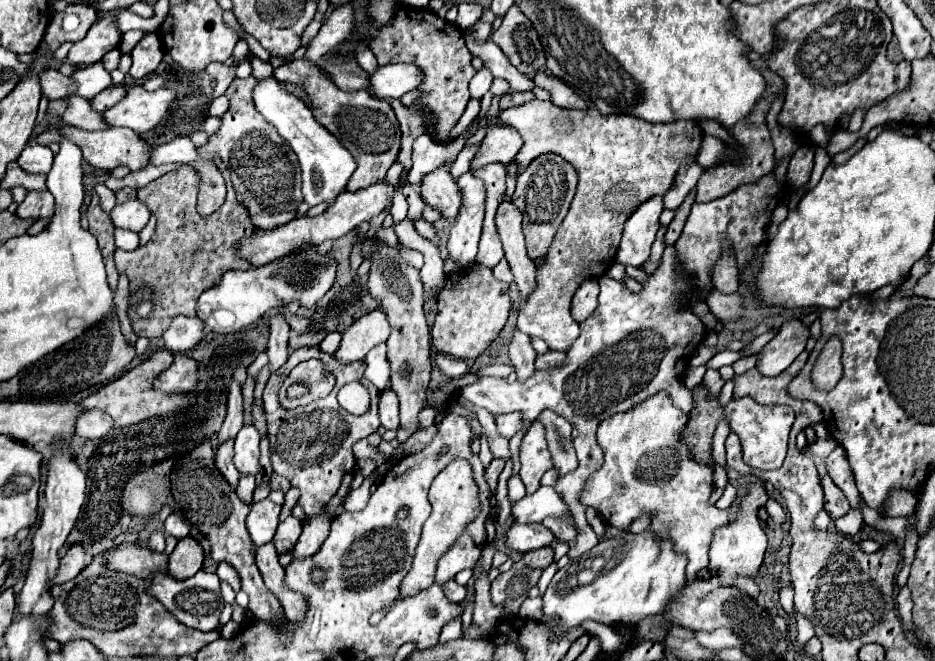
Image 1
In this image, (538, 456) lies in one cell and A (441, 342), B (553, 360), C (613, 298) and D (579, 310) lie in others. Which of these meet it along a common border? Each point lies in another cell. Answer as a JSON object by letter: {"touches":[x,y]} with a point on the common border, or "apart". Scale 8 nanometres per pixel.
{"A":"apart","B":"apart","C":{"touches":[520,445]},"D":"apart"}

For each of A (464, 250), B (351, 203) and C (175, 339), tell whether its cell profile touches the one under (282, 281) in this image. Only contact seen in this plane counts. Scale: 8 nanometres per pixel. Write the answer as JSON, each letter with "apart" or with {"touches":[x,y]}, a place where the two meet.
{"A":"apart","B":{"touches":[285,255]},"C":{"touches":[201,321]}}

